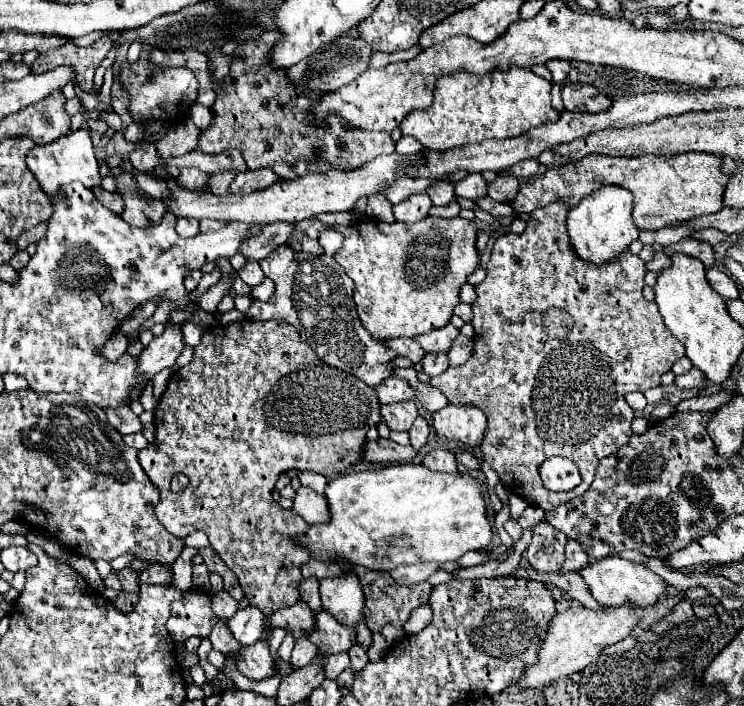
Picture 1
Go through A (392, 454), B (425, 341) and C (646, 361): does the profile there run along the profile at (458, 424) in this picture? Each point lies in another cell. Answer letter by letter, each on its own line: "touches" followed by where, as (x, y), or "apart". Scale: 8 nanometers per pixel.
A: apart
B: apart
C: touches (478, 410)

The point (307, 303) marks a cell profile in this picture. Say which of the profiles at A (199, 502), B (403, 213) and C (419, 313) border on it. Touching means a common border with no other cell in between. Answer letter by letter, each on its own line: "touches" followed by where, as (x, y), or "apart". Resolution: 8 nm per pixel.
A: touches (313, 348)
B: apart
C: touches (354, 301)

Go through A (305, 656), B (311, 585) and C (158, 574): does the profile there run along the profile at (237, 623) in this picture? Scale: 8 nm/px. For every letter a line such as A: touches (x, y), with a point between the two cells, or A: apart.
A: apart
B: apart
C: apart

